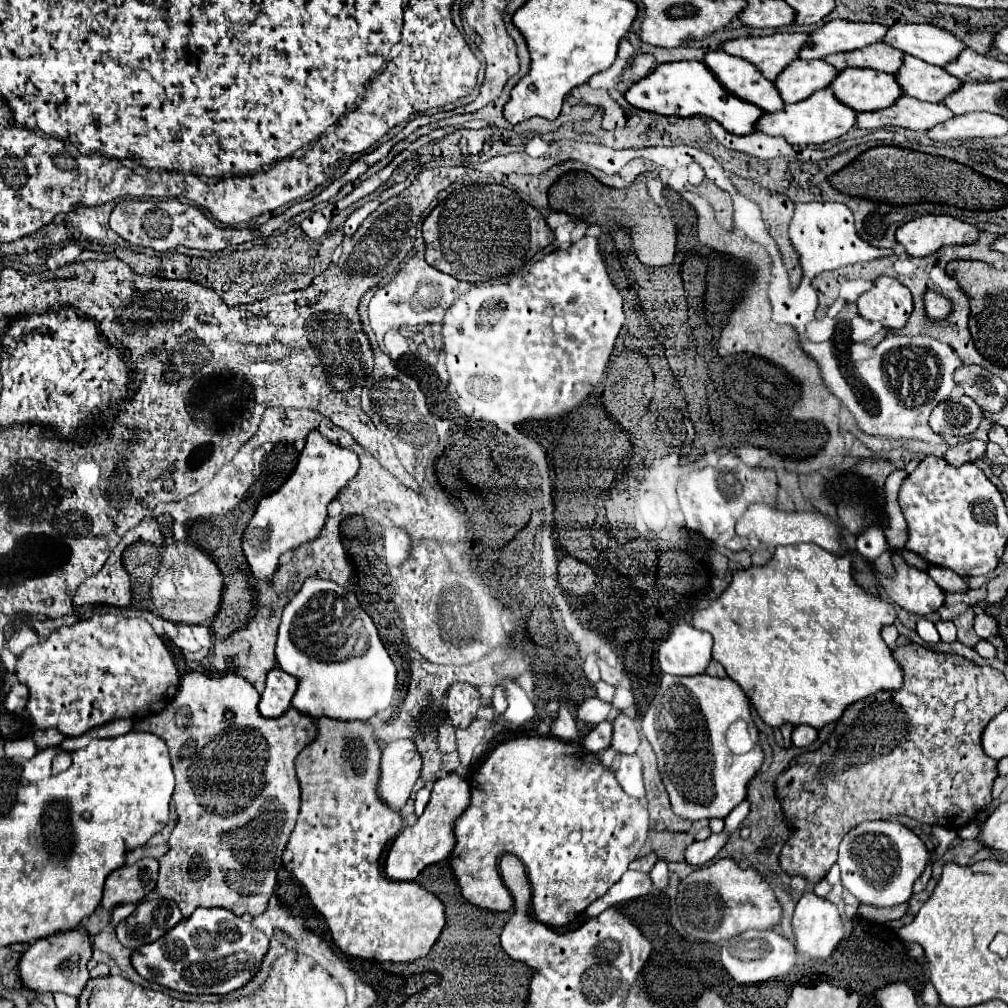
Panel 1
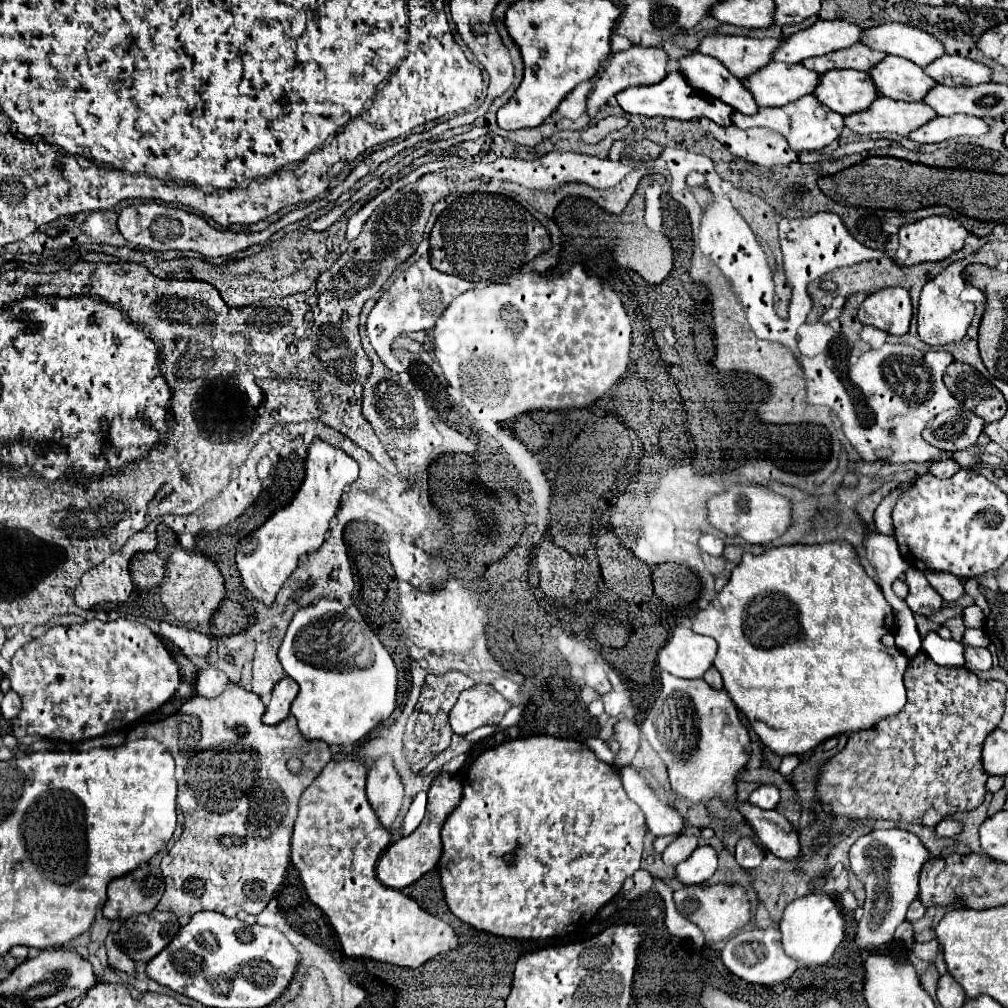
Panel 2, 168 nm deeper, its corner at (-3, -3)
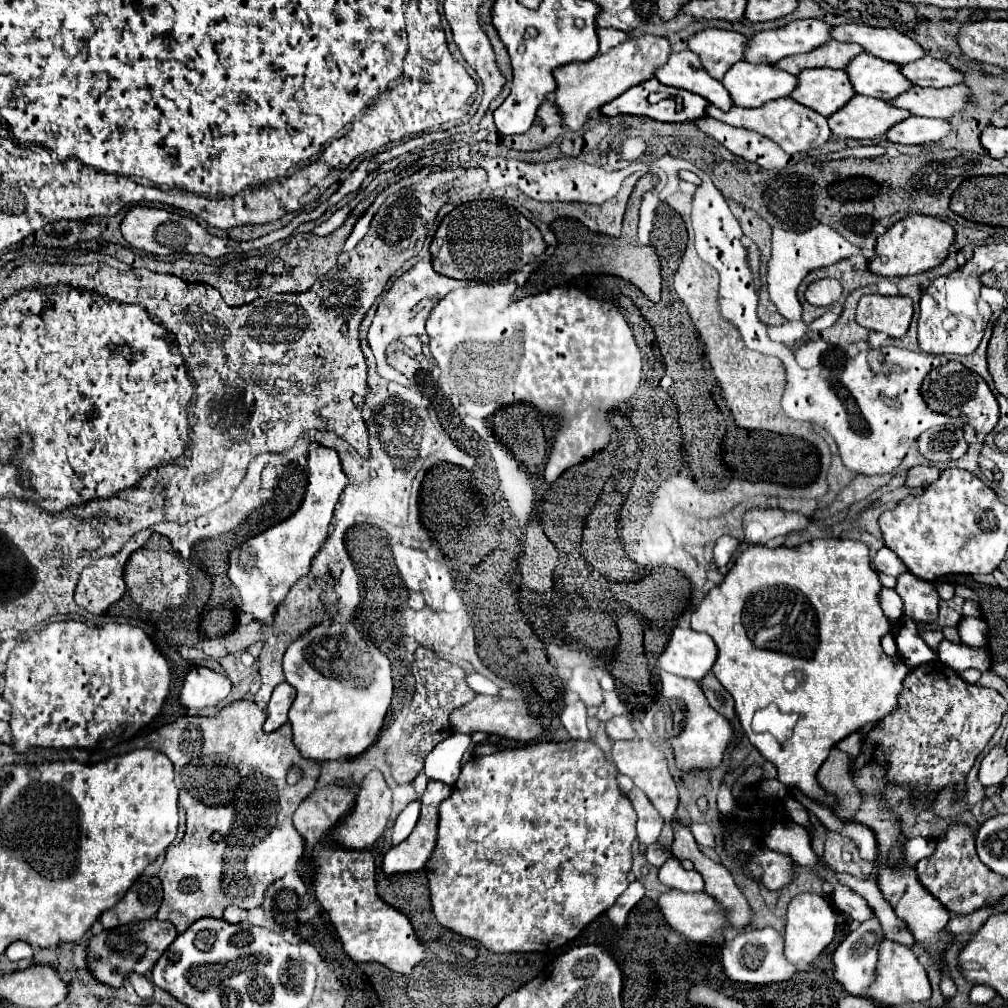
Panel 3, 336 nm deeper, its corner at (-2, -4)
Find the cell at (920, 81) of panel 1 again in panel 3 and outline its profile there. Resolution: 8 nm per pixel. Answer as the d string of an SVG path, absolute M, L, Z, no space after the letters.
M860 53L852 57L852 61L844 69L852 87L860 95L876 97L882 101L892 101L906 89L914 87L898 69L896 63L882 61L868 53Z

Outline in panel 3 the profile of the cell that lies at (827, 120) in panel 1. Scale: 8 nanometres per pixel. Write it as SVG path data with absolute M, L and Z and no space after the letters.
M790 97L776 99L776 101L766 101L766 105L756 107L756 109L746 109L746 107L736 107L734 105L730 111L720 111L720 109L710 105L706 109L706 115L712 117L712 119L718 119L718 121L724 121L724 123L728 123L732 127L756 131L762 137L768 137L768 139L776 141L776 145L780 145L788 155L806 153L806 151L810 151L814 147L824 145L828 141L828 137L830 137L828 121L820 113L792 101Z

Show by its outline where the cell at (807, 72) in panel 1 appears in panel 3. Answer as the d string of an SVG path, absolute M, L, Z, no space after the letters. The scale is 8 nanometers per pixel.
M738 61L720 81L738 107L760 107L766 101L788 97L796 87L796 77L772 65Z

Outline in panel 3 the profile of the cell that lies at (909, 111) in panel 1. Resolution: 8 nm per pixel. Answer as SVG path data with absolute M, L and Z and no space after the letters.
M856 95L844 109L828 117L828 127L842 139L882 139L892 125L906 117L910 115L904 109L896 109L886 101Z

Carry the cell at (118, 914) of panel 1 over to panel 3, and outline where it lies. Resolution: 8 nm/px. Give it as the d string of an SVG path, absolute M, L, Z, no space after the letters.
M130 973L130 983L132 983L132 987L136 989L136 993L138 993L140 999L150 999L150 997L152 997L152 993L154 993L154 985L152 985L144 975Z

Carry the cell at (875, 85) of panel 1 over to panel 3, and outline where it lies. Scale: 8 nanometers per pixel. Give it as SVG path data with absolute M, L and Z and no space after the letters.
M806 69L796 75L796 89L790 99L818 111L824 117L842 109L856 93L844 71L836 69Z

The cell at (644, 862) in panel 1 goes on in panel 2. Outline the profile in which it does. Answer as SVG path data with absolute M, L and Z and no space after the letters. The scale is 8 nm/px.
M637 870L637 872L633 874L633 880L635 880L635 886L633 886L629 898L635 898L635 896L645 894L645 892L653 886L653 876L651 876L647 870Z

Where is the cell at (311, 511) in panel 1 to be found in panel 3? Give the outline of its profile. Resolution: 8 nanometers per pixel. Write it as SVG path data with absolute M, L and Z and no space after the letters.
M312 443L308 455L308 485L306 489L292 489L302 493L302 503L294 515L262 531L230 551L230 583L240 595L240 611L250 613L260 625L272 625L278 605L286 599L290 587L310 573L310 561L328 537L334 505L348 485L334 449Z

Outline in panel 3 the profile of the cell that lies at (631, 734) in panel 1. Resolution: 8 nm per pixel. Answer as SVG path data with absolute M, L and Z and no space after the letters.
M620 715L620 717L612 717L610 721L606 721L606 733L610 735L612 741L618 741L618 739L634 739L636 733L632 729L632 723L626 715Z

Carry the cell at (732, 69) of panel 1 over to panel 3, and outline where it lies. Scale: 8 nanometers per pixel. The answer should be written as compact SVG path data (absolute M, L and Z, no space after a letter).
M688 49L672 53L670 59L660 69L656 69L654 77L664 85L672 85L672 87L696 93L706 101L710 101L710 105L722 111L728 111L734 105L728 91L722 87L722 83L712 79L702 69L696 53Z

